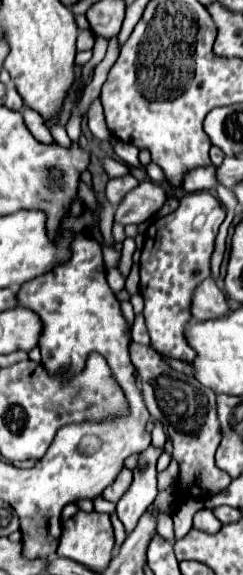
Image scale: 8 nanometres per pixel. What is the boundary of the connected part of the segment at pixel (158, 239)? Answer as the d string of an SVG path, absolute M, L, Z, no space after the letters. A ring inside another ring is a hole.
M194 192L180 198L180 208L168 214L166 218L154 220L146 230L146 240L140 256L140 294L144 298L144 318L152 338L152 348L164 356L176 360L192 360L194 352L184 338L184 328L190 322L190 302L194 288L210 276L210 256L214 250L214 236L218 234L220 224L224 222L224 206L208 192Z

